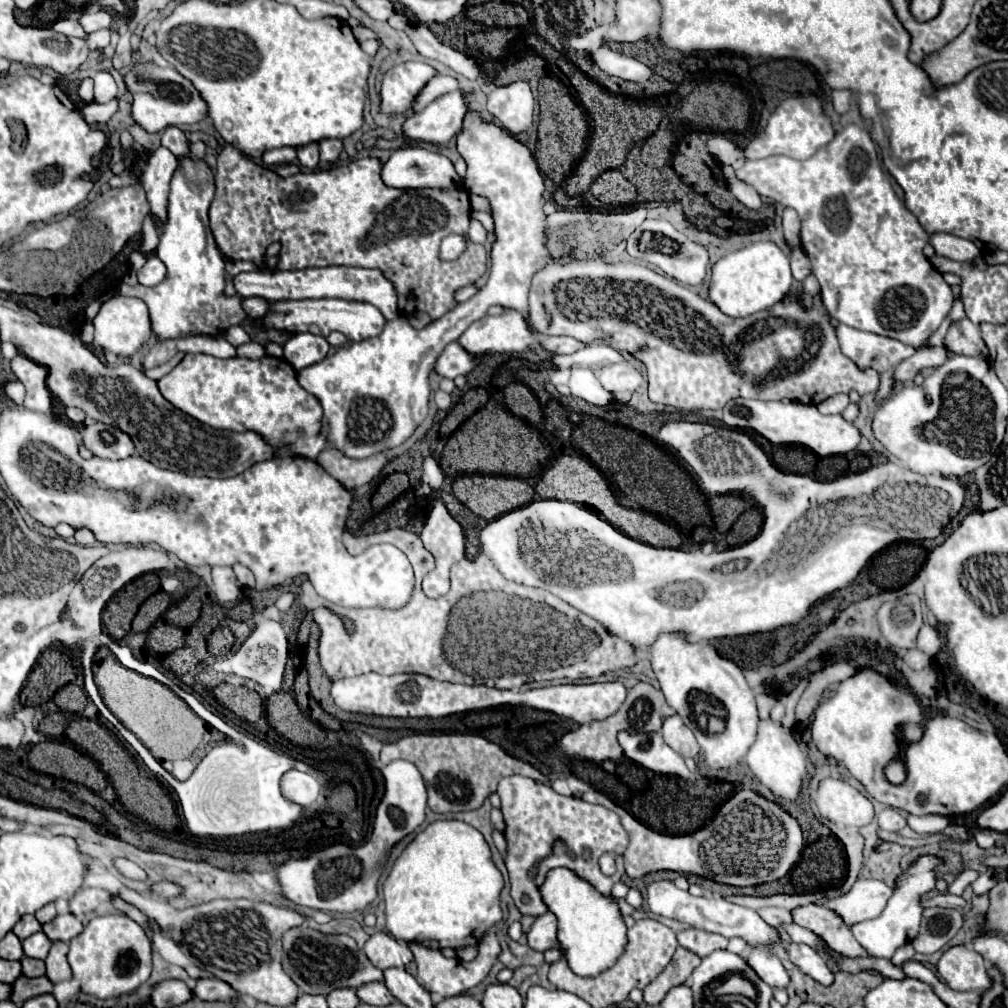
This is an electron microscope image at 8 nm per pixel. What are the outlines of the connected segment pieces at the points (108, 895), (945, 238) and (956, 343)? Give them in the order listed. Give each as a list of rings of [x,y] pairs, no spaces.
[[[81,888],[69,902],[69,908],[75,916],[79,914],[87,914],[87,912],[93,912],[97,910],[99,904],[103,902],[111,902],[117,894],[109,892],[109,890],[103,890],[103,888]]]
[[[931,234],[929,242],[939,256],[945,256],[951,260],[969,262],[969,260],[981,256],[979,248],[973,242],[963,240],[959,236],[953,236],[953,234]]]
[[[963,318],[955,324],[951,324],[947,336],[945,336],[945,346],[953,352],[965,354],[965,356],[975,356],[975,358],[987,358],[987,346],[983,344],[983,338],[979,334],[979,328]]]

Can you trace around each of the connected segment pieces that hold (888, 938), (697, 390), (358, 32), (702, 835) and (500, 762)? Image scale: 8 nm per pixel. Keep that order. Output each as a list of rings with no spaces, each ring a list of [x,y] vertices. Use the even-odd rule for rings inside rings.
[[[925,854],[919,856],[907,870],[901,872],[901,876],[897,878],[897,886],[893,888],[893,896],[889,898],[885,910],[881,912],[881,916],[877,916],[875,920],[867,920],[867,922],[859,922],[851,928],[853,936],[857,938],[857,942],[871,954],[877,958],[891,958],[895,954],[895,950],[907,942],[911,942],[917,932],[919,932],[919,922],[923,916],[923,906],[921,906],[921,898],[929,892],[935,890],[937,884],[937,874],[935,868],[939,864],[943,864],[945,860],[937,854]]]
[[[585,260],[551,264],[539,274],[535,274],[529,292],[529,322],[541,334],[573,336],[577,340],[583,340],[585,344],[605,334],[611,334],[615,350],[633,352],[645,364],[649,374],[651,402],[667,404],[685,412],[719,410],[733,398],[789,398],[801,404],[819,404],[833,394],[851,392],[853,388],[859,394],[873,394],[879,384],[877,372],[861,372],[847,356],[843,356],[835,336],[835,326],[831,324],[831,316],[827,308],[823,308],[821,294],[813,296],[811,308],[803,304],[801,290],[791,290],[791,294],[797,294],[797,300],[785,298],[769,310],[761,310],[745,318],[729,318],[713,302],[645,266],[633,262],[613,264],[607,260]],[[641,304],[645,304],[645,308],[639,310],[637,306]],[[639,346],[647,346],[647,350],[637,352]]]
[[[361,24],[361,26],[355,26],[355,28],[353,28],[353,36],[355,36],[359,42],[363,42],[363,40],[369,40],[369,38],[373,38],[373,40],[377,40],[377,38],[379,38],[379,34],[377,34],[373,28],[365,26],[365,24]]]
[[[593,788],[581,798],[591,804],[601,804],[621,818],[621,824],[631,838],[625,850],[625,872],[631,878],[643,878],[645,874],[657,870],[675,870],[681,874],[693,872],[731,886],[757,886],[783,878],[799,860],[805,846],[799,822],[783,806],[747,788],[731,796],[707,826],[685,836],[651,832],[651,828],[637,822],[621,806]]]
[[[411,734],[397,742],[383,744],[381,760],[409,760],[413,762],[427,786],[427,804],[433,812],[467,812],[483,804],[483,800],[495,792],[503,776],[521,774],[537,782],[547,782],[539,770],[531,768],[523,760],[509,756],[501,746],[475,734]],[[435,742],[435,746],[433,746]]]

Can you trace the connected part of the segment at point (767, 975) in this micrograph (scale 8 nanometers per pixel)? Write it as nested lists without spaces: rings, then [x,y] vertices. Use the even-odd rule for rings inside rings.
[[[751,948],[743,956],[747,964],[757,972],[757,976],[767,982],[771,988],[785,988],[789,984],[789,974],[785,972],[781,960],[765,948]]]

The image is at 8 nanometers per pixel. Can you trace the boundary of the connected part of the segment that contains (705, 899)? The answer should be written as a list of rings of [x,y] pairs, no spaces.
[[[669,880],[651,882],[647,886],[647,906],[653,914],[665,916],[665,918],[675,918],[675,920],[691,924],[693,928],[715,932],[715,934],[721,934],[725,938],[741,936],[743,940],[747,940],[753,946],[765,946],[773,940],[777,940],[777,932],[769,924],[765,924],[763,918],[755,910],[731,904],[721,896],[691,896],[687,890],[679,890]]]

